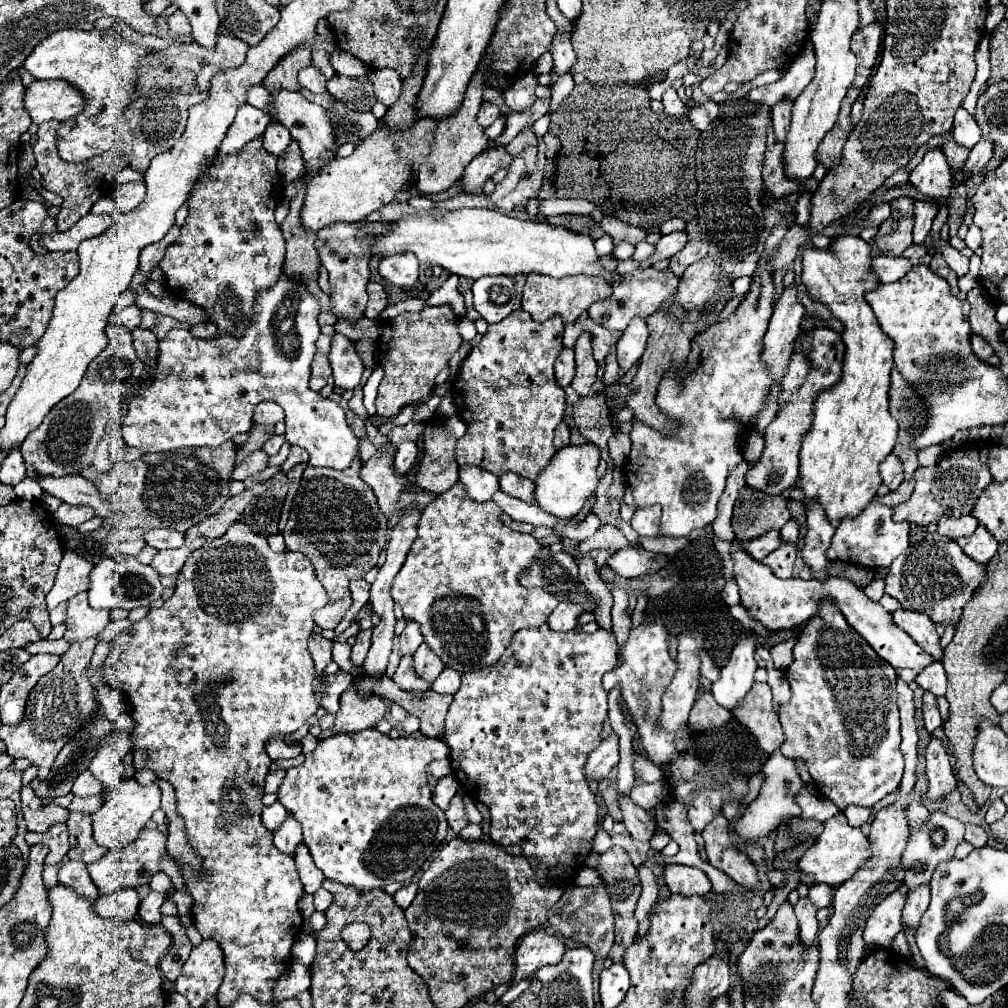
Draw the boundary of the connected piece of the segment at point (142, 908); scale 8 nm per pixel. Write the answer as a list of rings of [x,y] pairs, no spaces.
[[[150,890],[148,892],[148,896],[140,902],[140,906],[138,906],[138,914],[140,914],[140,918],[144,920],[144,922],[148,922],[148,924],[158,924],[160,922],[160,906],[162,906],[162,902],[164,902],[164,894],[160,894],[160,892],[154,892],[154,890]]]

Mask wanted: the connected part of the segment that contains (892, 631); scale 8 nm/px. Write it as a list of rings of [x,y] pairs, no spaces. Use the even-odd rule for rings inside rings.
[[[734,538],[730,542],[732,546],[736,546],[732,550],[732,562],[734,562],[734,578],[740,586],[740,598],[742,604],[748,608],[750,616],[754,620],[758,620],[760,624],[764,624],[768,630],[782,630],[782,628],[794,628],[806,620],[810,620],[818,610],[820,604],[824,600],[830,600],[838,606],[838,610],[846,616],[848,624],[874,648],[874,652],[886,660],[892,668],[912,668],[916,672],[924,670],[928,664],[932,664],[932,656],[928,656],[904,630],[900,630],[898,626],[894,626],[890,614],[878,604],[866,598],[866,594],[854,586],[850,580],[846,578],[828,578],[828,580],[802,580],[802,578],[788,578],[788,580],[780,580],[774,576],[774,572],[764,566],[762,562],[750,558],[740,542]]]

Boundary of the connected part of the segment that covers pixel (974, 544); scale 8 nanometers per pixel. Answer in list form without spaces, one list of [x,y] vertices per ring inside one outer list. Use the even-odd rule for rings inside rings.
[[[982,524],[976,528],[972,536],[958,538],[956,542],[962,548],[962,552],[976,562],[990,562],[990,558],[996,554],[996,548],[998,548],[998,542]]]

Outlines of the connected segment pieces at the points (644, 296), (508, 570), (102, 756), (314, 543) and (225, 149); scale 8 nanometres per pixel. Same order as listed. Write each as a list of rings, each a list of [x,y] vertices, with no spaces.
[[[636,260],[618,262],[618,274],[620,274],[620,282],[612,284],[614,292],[612,292],[610,300],[608,302],[594,302],[588,312],[590,312],[590,318],[594,322],[598,322],[600,326],[604,326],[608,330],[620,330],[620,332],[628,326],[628,322],[634,316],[654,314],[660,306],[670,304],[672,302],[670,298],[676,292],[676,286],[680,282],[680,278],[676,278],[668,270],[664,270],[664,272],[658,272],[654,268],[640,270],[640,264]]]
[[[458,482],[452,490],[436,496],[422,512],[418,536],[408,558],[392,584],[392,598],[404,610],[406,620],[420,624],[426,644],[444,660],[446,666],[468,672],[494,664],[508,646],[514,632],[528,626],[542,626],[558,606],[556,596],[546,590],[526,590],[518,584],[518,574],[526,570],[540,550],[532,534],[514,532],[500,522],[502,510],[492,500],[472,500]]]
[[[114,730],[102,740],[102,746],[96,758],[90,764],[90,772],[104,788],[116,788],[124,780],[124,762],[122,758],[132,750],[130,736],[122,730]]]
[[[354,458],[354,464],[350,464],[350,468],[346,468],[346,470],[306,466],[300,488],[294,496],[288,524],[284,528],[286,548],[302,552],[312,562],[312,566],[316,568],[318,580],[322,582],[322,586],[328,592],[328,604],[314,612],[314,622],[320,628],[336,628],[340,624],[340,620],[352,606],[352,594],[348,590],[350,578],[362,578],[370,568],[374,568],[378,562],[378,556],[388,540],[388,518],[378,508],[376,496],[370,490],[370,486],[360,478],[360,468],[362,468],[360,458]]]
[[[250,104],[238,106],[238,114],[226,132],[226,138],[222,140],[218,154],[226,156],[232,152],[238,152],[246,142],[254,140],[256,136],[262,136],[268,122],[270,122],[270,116],[264,114],[262,110]]]

